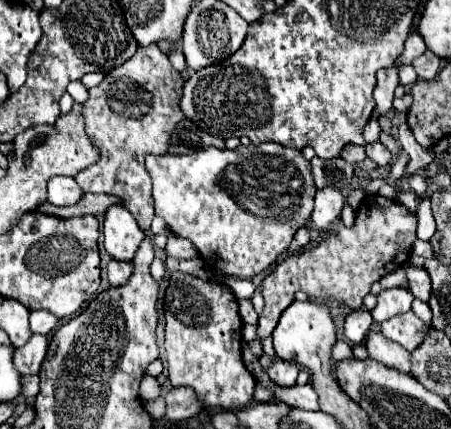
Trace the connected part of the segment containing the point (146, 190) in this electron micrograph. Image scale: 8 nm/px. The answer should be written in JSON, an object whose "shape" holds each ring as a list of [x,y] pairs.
{"shape":[[[150,45],[140,47],[132,59],[110,71],[100,85],[88,89],[90,97],[84,103],[86,133],[100,147],[100,159],[82,169],[74,179],[86,193],[106,193],[122,199],[122,205],[134,215],[142,229],[150,229],[154,217],[152,183],[144,169],[144,157],[148,153],[166,153],[176,123],[184,119],[178,107],[180,89],[180,73],[170,65],[158,45]]]}

